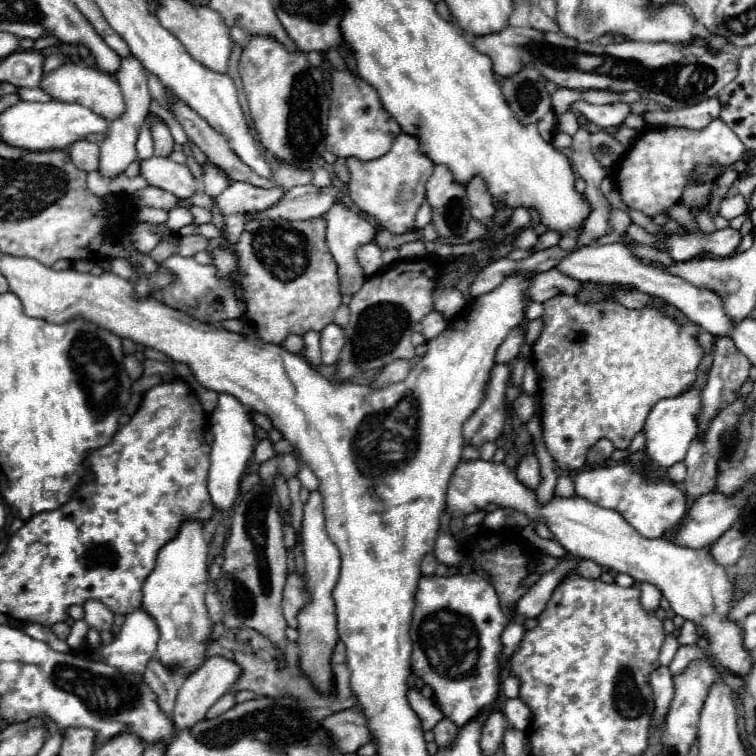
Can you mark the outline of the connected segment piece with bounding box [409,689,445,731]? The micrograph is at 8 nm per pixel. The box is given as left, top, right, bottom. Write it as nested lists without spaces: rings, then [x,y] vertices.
[[[417,689],[409,691],[409,703],[411,703],[413,711],[419,715],[419,719],[423,721],[425,731],[433,729],[445,717],[443,711],[433,703],[433,699],[425,699]]]

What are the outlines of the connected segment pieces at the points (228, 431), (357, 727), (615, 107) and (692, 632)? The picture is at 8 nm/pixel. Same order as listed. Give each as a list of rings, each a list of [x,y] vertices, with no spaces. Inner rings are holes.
[[[221,393],[215,411],[209,415],[209,429],[213,433],[211,445],[211,469],[209,469],[209,495],[217,511],[227,511],[239,495],[239,481],[247,469],[249,457],[253,455],[255,429],[247,409],[231,395]]]
[[[345,709],[333,713],[321,721],[321,727],[329,731],[331,743],[341,753],[355,753],[361,745],[365,745],[371,739],[371,731],[367,729],[367,719],[357,709]]]
[[[577,101],[571,105],[571,109],[579,111],[581,115],[585,115],[585,119],[593,121],[595,125],[609,129],[609,127],[619,127],[625,117],[629,115],[629,105],[627,103],[611,103],[611,105],[591,105],[585,101]]]
[[[685,621],[685,625],[681,627],[677,639],[679,639],[681,645],[693,645],[693,643],[697,643],[699,641],[699,635],[697,635],[695,625],[691,621]]]

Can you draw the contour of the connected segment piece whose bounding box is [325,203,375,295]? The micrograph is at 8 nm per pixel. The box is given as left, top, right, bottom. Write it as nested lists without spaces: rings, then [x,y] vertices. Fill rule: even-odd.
[[[337,203],[337,207],[331,207],[327,213],[325,213],[325,221],[327,221],[327,245],[329,245],[329,251],[335,259],[335,263],[339,265],[339,279],[341,279],[341,293],[343,295],[353,295],[361,289],[361,285],[365,283],[365,273],[361,271],[361,267],[357,265],[357,259],[355,259],[355,251],[359,245],[365,245],[369,241],[375,239],[375,227],[363,219],[357,211],[349,209],[347,205],[343,203]]]

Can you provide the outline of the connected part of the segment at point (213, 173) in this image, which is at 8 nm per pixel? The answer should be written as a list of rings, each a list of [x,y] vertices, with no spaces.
[[[203,165],[203,169],[205,169],[205,173],[201,177],[201,185],[207,191],[207,195],[217,197],[221,191],[225,191],[229,187],[229,183],[225,179],[225,173],[219,167],[215,167],[215,165]]]

